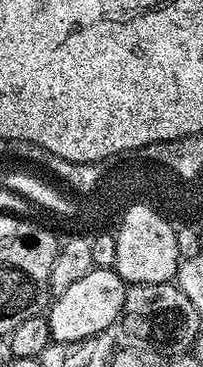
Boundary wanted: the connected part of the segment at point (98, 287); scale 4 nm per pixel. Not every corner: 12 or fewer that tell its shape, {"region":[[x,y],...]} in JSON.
{"region":[[95,267],[54,296],[54,342],[104,334],[123,314],[128,284]]}

